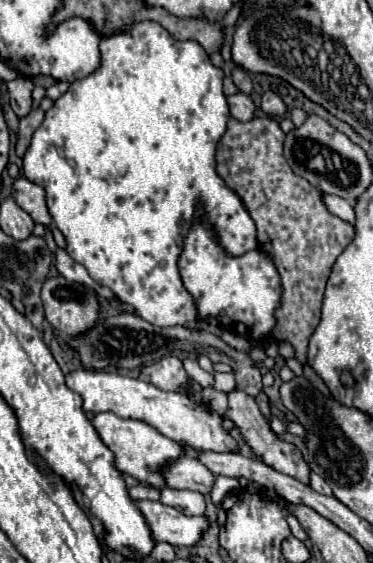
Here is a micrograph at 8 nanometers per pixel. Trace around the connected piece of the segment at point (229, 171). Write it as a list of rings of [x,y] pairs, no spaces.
[[[257,116],[249,122],[239,122],[231,118],[227,132],[217,146],[217,172],[227,182],[227,186],[241,196],[249,216],[257,226],[259,250],[273,260],[281,276],[283,292],[281,292],[281,304],[275,310],[277,324],[273,326],[271,336],[277,342],[289,342],[295,348],[295,360],[299,364],[307,364],[307,344],[309,344],[309,336],[313,334],[313,330],[321,320],[321,300],[325,294],[327,278],[331,274],[337,256],[355,238],[355,226],[333,216],[323,202],[323,192],[313,188],[305,178],[297,176],[289,168],[283,156],[283,142],[285,142],[285,132],[279,128],[279,122],[273,118]]]

